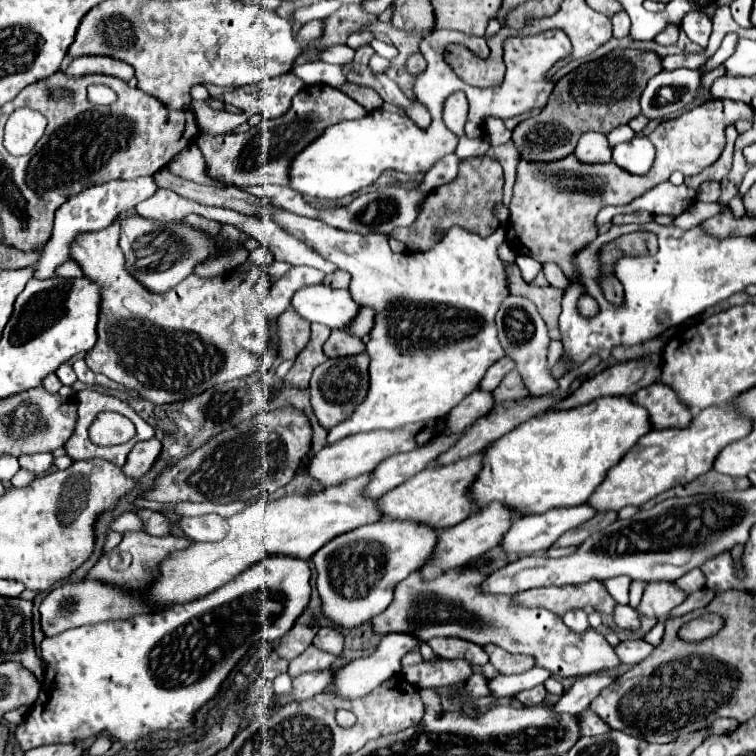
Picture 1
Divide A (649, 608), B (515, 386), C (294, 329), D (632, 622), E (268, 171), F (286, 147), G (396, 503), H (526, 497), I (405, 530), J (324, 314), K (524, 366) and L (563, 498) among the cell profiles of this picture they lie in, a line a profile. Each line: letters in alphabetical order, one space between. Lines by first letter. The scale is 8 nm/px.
A
B
C
D
E F
G
H L
I
J
K

